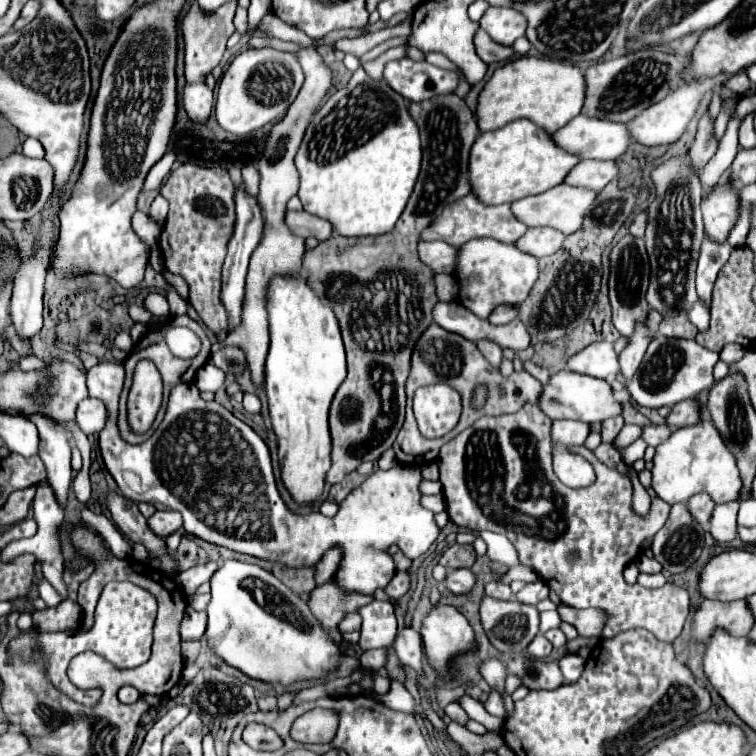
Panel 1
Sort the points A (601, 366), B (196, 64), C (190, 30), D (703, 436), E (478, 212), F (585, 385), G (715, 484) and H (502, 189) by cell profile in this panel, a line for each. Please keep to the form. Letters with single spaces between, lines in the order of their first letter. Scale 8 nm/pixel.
A
B C
D G
E
F
H

